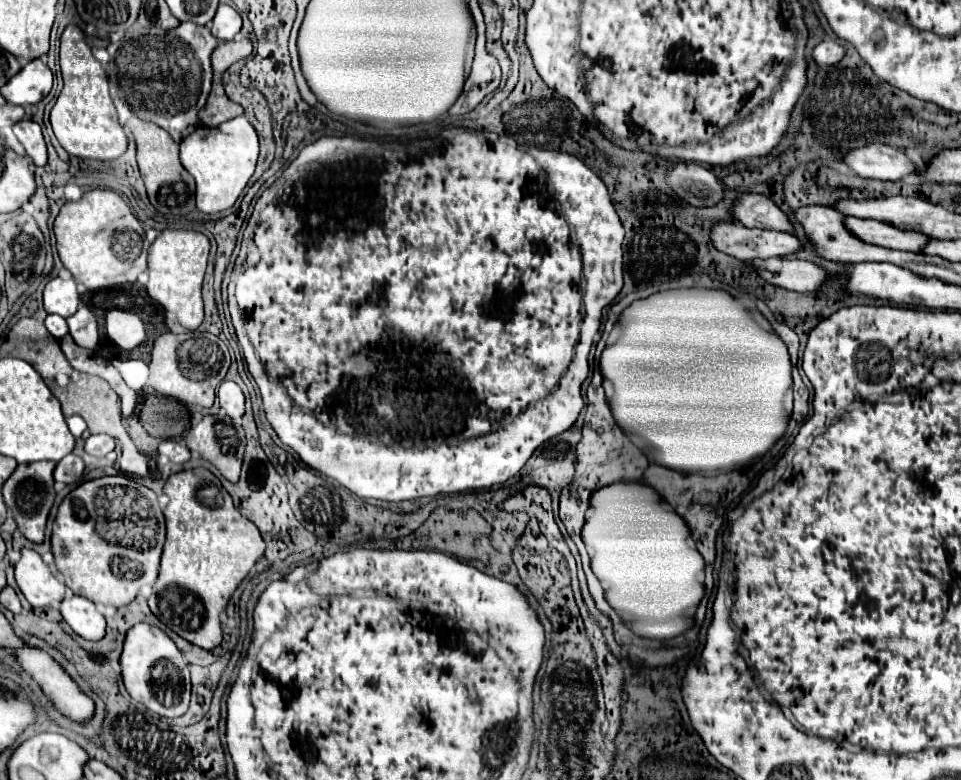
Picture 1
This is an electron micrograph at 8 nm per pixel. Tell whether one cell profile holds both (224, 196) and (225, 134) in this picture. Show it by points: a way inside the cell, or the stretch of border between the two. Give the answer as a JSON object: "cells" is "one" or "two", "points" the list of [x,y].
{"cells":"one","points":[[219,165]]}

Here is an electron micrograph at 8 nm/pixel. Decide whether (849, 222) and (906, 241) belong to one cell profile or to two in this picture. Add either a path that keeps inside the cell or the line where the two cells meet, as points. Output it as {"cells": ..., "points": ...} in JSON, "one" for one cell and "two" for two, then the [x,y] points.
{"cells":"one","points":[[878,232]]}

